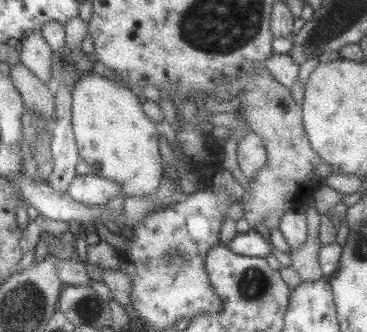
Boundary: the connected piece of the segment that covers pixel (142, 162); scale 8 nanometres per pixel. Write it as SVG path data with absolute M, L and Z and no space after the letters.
M87 71L83 73L72 95L72 128L78 155L92 168L92 174L115 181L123 197L157 194L164 177L159 125L145 114L142 99L124 83Z

